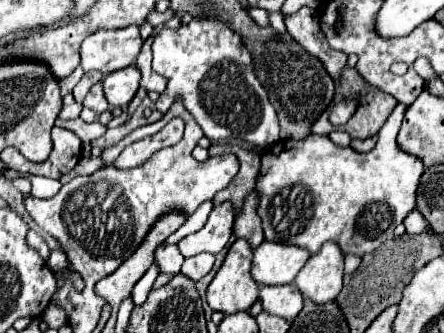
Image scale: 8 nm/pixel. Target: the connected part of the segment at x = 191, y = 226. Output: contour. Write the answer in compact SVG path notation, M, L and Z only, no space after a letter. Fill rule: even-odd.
M212 200L203 202L194 214L186 220L186 224L178 230L178 232L174 232L166 242L170 244L170 242L178 242L180 238L184 238L184 236L188 236L188 234L192 234L192 232L198 232L204 224L206 224L207 219L209 217L210 212L213 209Z

